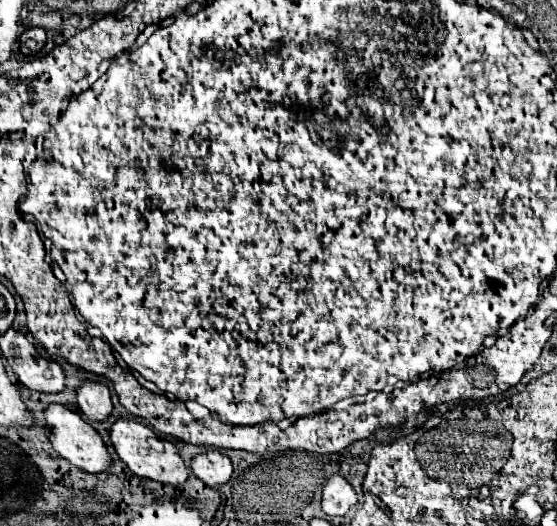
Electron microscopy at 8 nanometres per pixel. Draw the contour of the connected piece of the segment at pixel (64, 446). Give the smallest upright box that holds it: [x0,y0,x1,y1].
[44,403,112,473]

